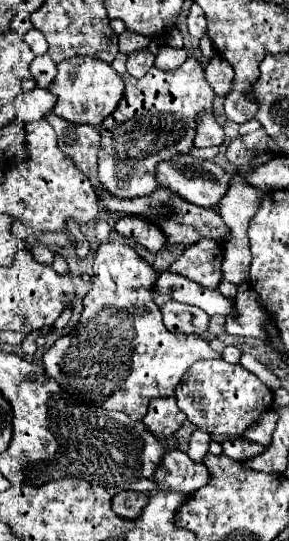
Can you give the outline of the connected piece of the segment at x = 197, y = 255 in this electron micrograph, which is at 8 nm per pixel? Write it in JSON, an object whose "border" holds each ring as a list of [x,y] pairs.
{"border":[[[200,239],[184,249],[184,253],[168,267],[176,275],[184,275],[190,281],[216,289],[222,279],[222,249],[214,239]]]}

